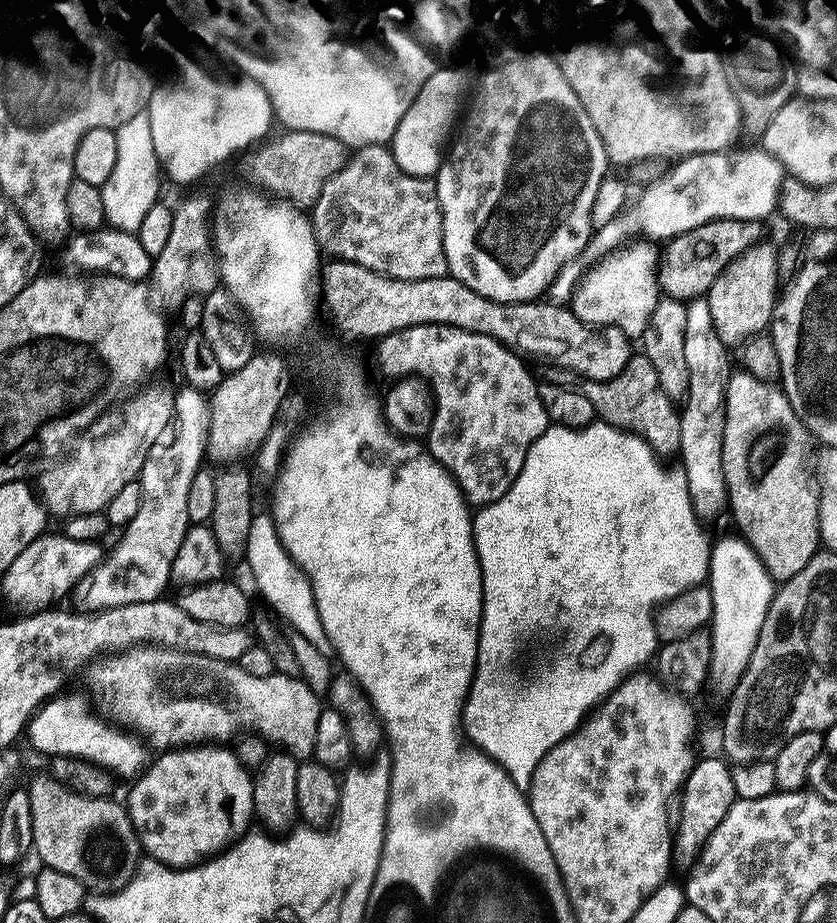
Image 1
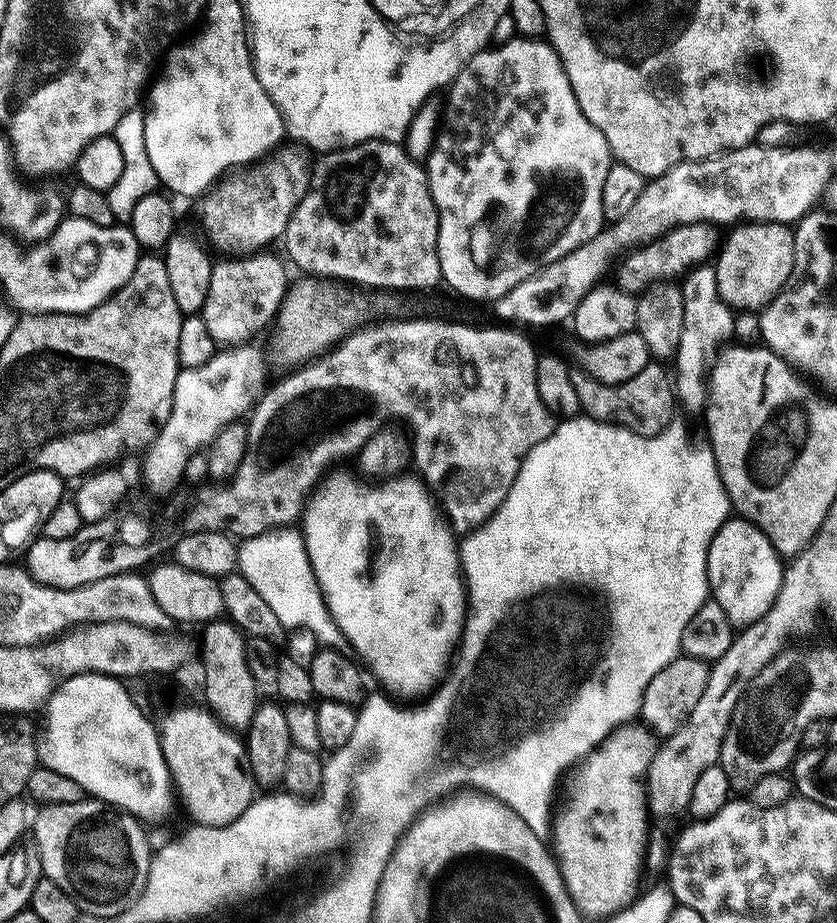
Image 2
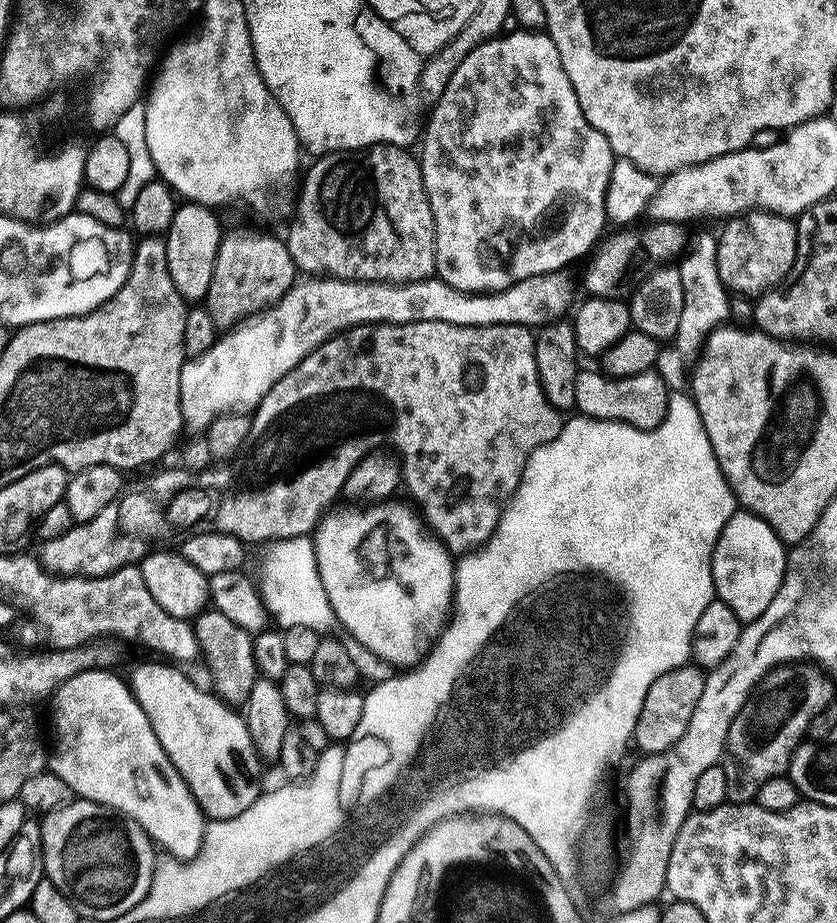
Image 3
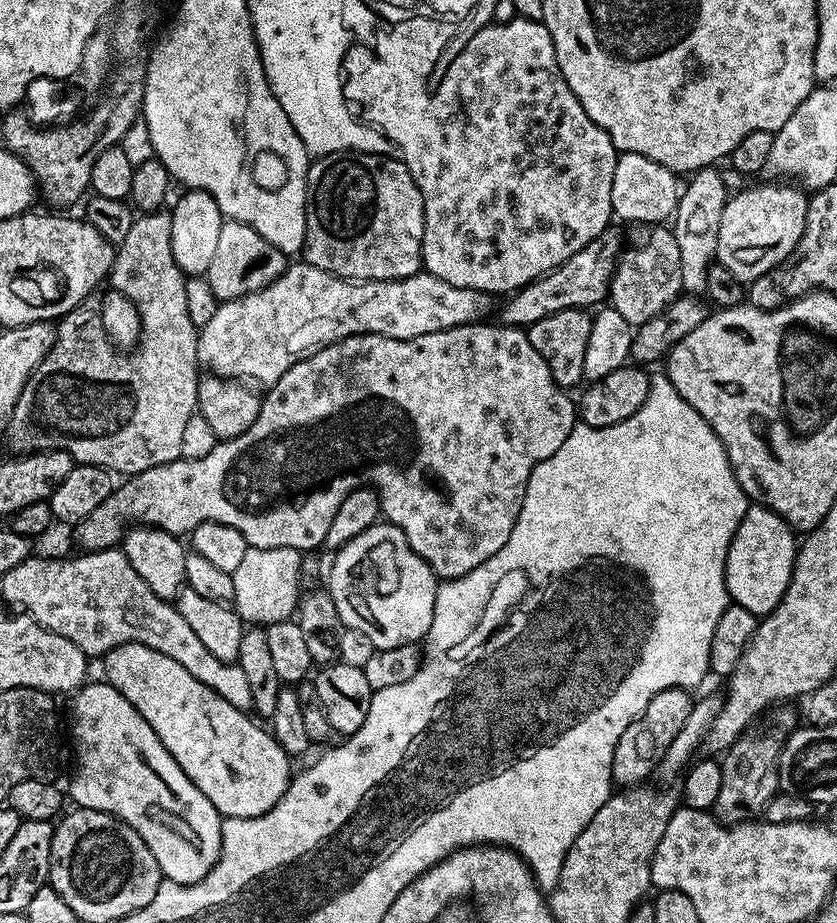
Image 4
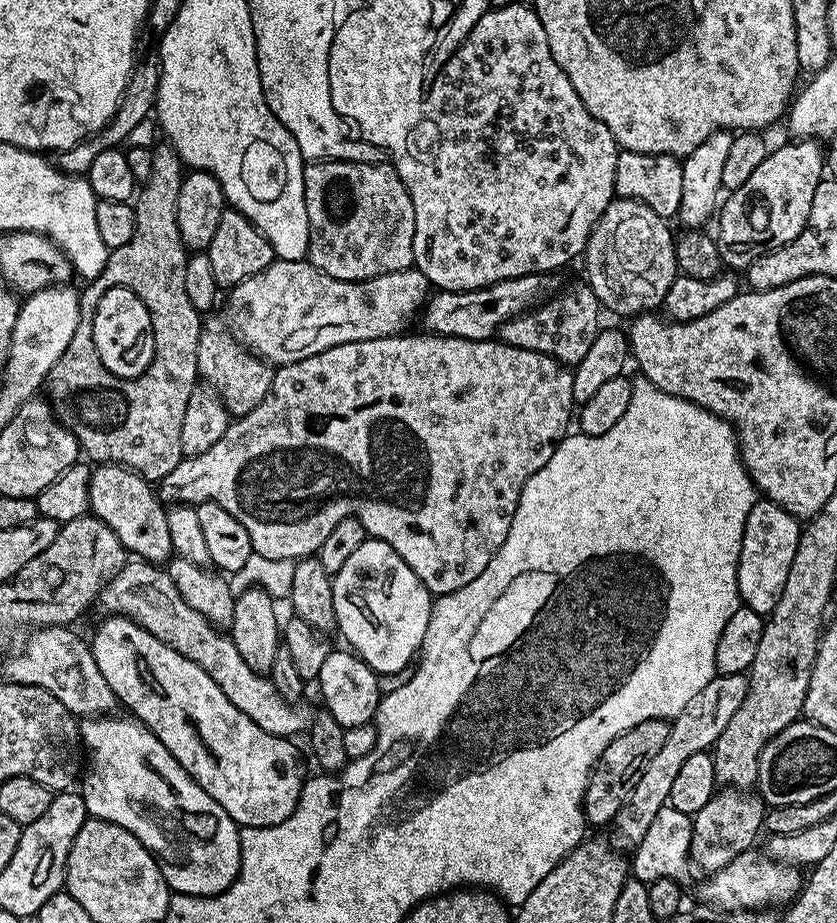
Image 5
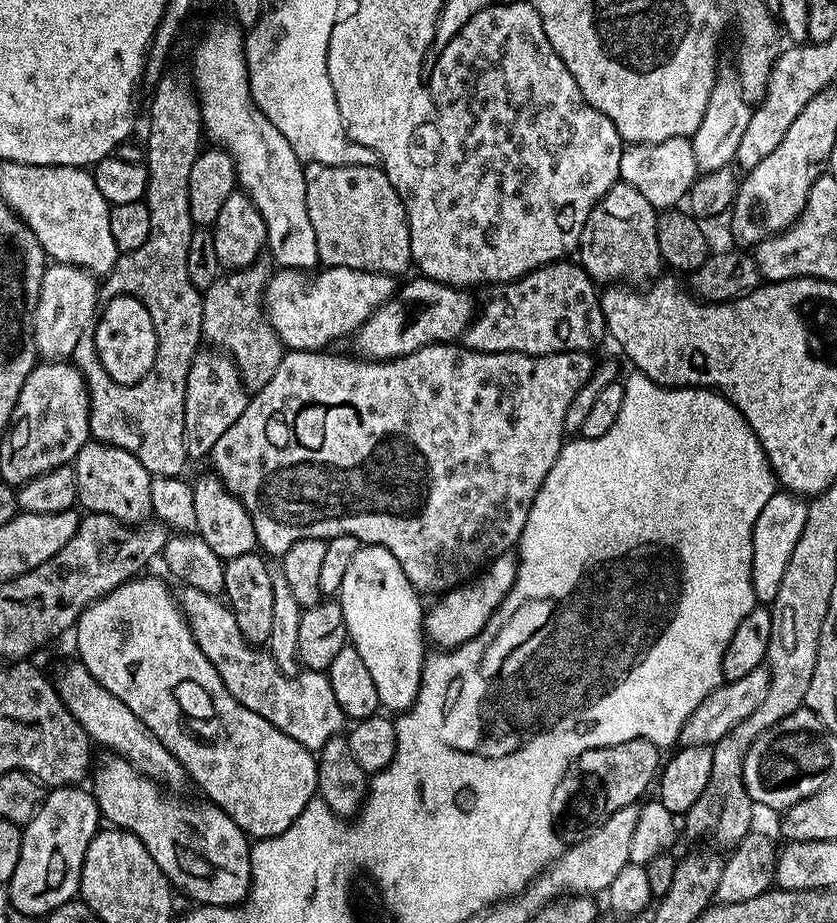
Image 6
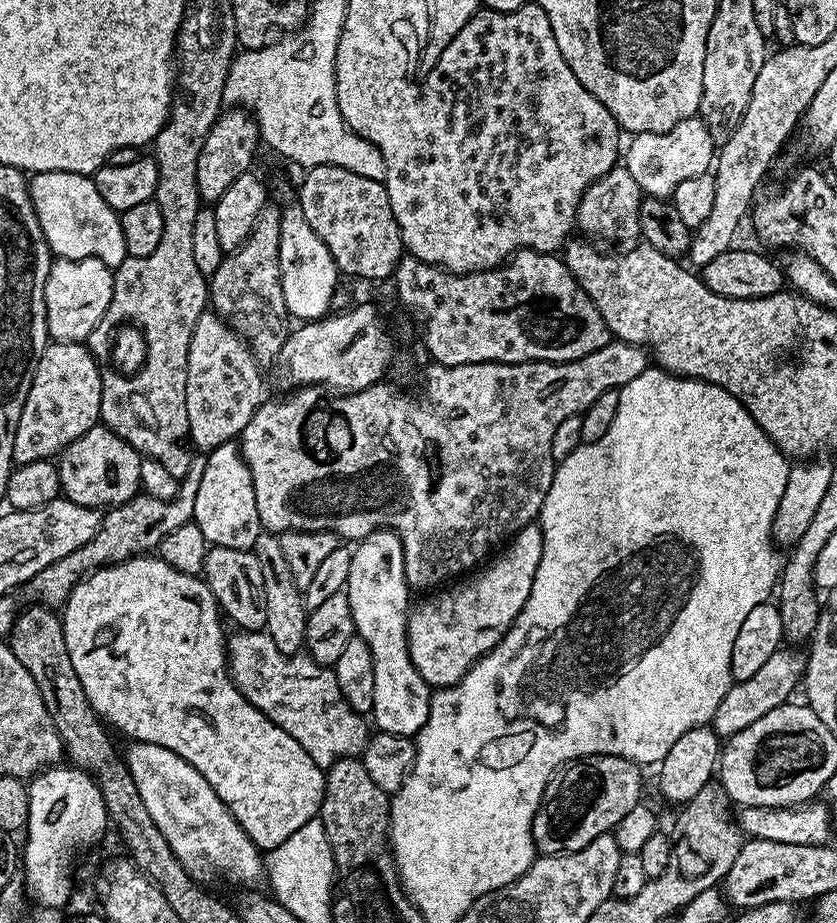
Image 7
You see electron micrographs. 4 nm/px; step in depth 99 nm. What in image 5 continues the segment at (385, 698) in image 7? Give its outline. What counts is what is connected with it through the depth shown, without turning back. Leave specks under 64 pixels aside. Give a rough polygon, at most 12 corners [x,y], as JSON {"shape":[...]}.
{"shape":[[366,538],[334,574],[334,614],[381,677],[421,651],[434,597]]}

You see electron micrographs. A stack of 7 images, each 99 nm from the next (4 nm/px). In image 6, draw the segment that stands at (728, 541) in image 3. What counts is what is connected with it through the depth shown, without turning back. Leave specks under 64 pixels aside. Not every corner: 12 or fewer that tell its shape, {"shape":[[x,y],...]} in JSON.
{"shape":[[787,490],[752,531],[752,585],[771,605],[808,504]]}

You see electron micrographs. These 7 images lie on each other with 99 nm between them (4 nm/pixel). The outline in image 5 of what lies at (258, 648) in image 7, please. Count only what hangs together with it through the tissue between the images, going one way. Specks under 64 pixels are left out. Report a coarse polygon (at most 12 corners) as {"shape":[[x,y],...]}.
{"shape":[[129,559],[98,597],[198,662],[262,730],[309,731],[163,567]]}

